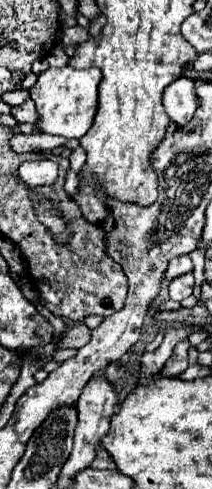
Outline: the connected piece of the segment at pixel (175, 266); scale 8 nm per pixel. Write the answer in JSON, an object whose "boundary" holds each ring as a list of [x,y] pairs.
{"boundary":[[[187,254],[187,256],[177,256],[177,258],[173,258],[173,260],[169,262],[169,268],[167,268],[167,272],[165,272],[165,278],[167,278],[167,280],[173,280],[173,278],[177,278],[177,276],[181,276],[181,274],[191,272],[191,270],[193,270],[191,256],[189,256],[189,254]]]}

